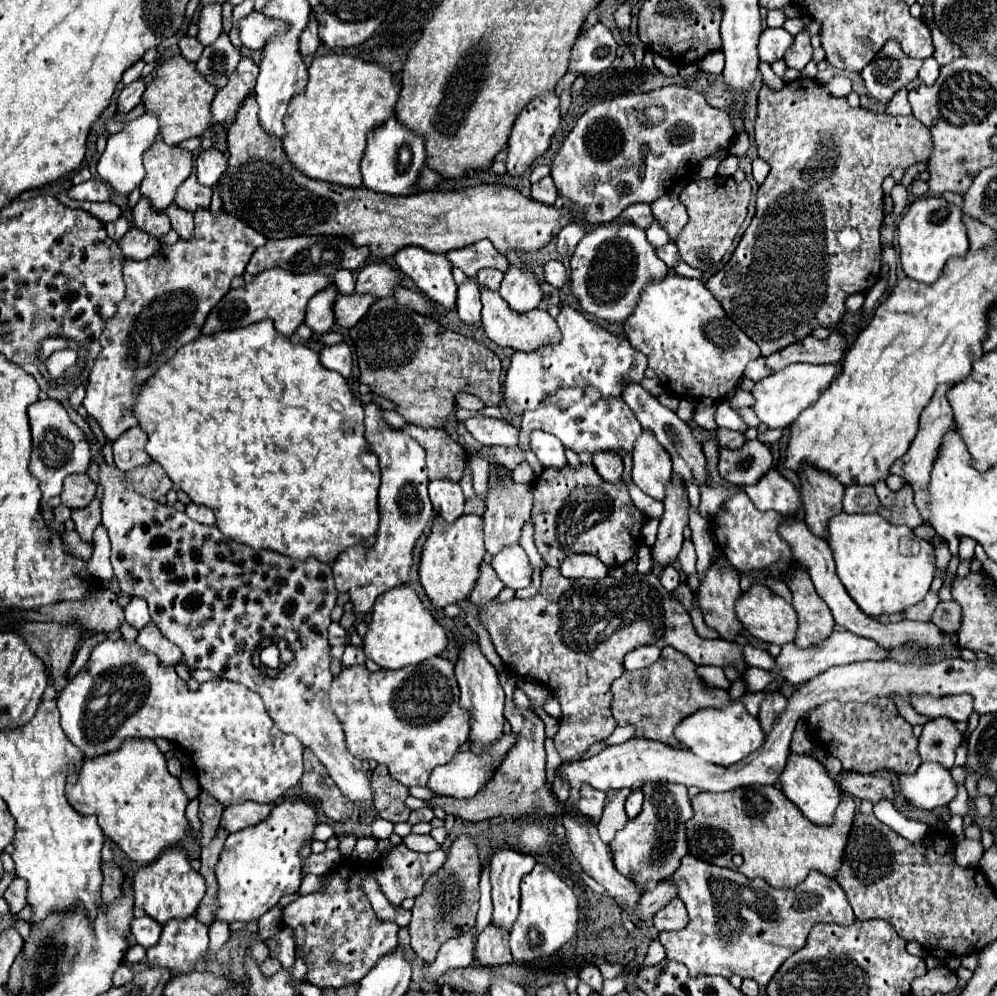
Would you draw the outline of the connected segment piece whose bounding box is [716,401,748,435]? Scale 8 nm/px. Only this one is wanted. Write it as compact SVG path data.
M722 401L718 405L718 409L716 409L716 423L724 425L728 429L734 429L734 431L738 431L742 435L748 431L748 425L742 421L742 417L734 409L730 409L730 405L726 401Z

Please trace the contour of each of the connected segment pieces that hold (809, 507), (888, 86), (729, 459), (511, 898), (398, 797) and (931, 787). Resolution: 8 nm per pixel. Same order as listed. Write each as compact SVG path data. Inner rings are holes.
M802 465L802 469L796 473L806 511L804 521L810 525L810 529L814 529L814 533L818 533L818 537L824 539L828 519L842 511L844 485L830 473L824 473L812 465Z
M888 41L886 47L882 47L874 61L870 61L862 69L862 79L866 83L868 93L882 103L888 103L892 95L906 87L912 79L918 77L922 61L908 57L896 41Z
M758 439L746 441L738 451L720 449L718 471L732 485L756 485L772 467L774 459L770 449Z
M500 849L492 855L490 863L490 883L492 883L492 903L494 915L492 923L510 931L514 917L518 917L520 899L520 879L532 871L536 865L532 855L518 853L512 849Z
M378 765L372 771L372 789L374 789L374 807L382 819L392 823L408 821L412 809L406 807L408 789L390 777L386 765Z
M922 763L916 773L900 773L898 783L902 795L920 809L944 807L956 795L956 783L940 763Z

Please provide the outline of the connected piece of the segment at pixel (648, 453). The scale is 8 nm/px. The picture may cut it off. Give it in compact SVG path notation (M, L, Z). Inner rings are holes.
M642 429L632 449L632 481L650 497L662 501L666 495L666 481L672 477L672 461L666 449L658 445L650 429Z

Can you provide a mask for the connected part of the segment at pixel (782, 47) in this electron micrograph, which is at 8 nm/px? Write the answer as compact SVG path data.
M778 27L778 29L764 29L760 35L760 45L758 45L758 53L760 53L760 61L766 63L774 63L778 59L784 57L786 49L790 49L794 43L794 37Z

